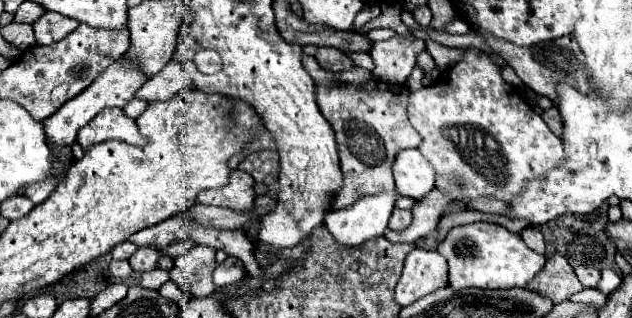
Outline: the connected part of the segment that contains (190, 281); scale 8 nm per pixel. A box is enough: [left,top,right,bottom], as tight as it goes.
[171,245,215,297]

